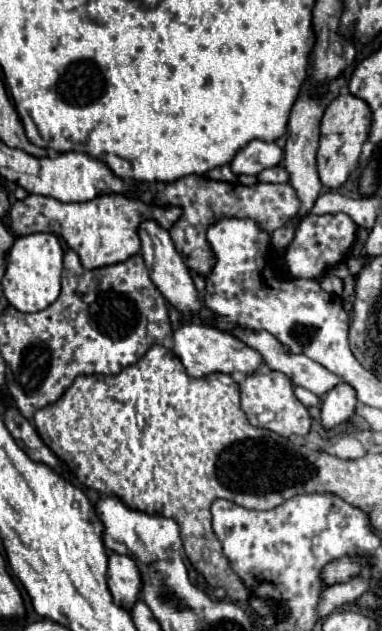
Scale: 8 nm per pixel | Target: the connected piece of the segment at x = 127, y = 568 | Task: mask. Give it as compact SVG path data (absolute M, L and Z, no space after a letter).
M110 553L108 587L118 605L122 605L126 609L130 609L134 605L134 601L140 597L140 589L142 589L140 571L138 571L134 559L120 555L120 553Z

